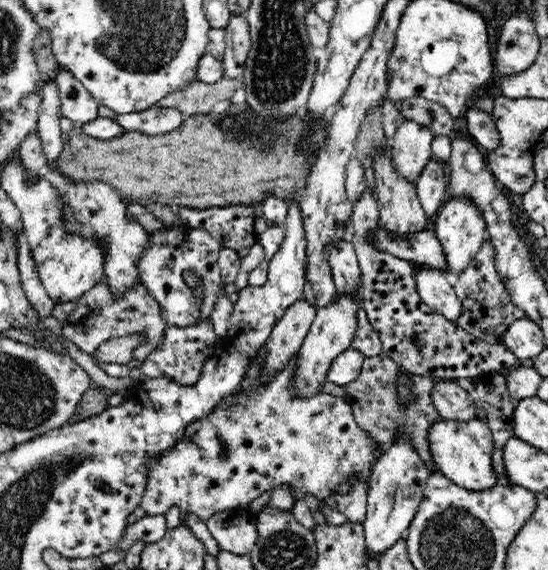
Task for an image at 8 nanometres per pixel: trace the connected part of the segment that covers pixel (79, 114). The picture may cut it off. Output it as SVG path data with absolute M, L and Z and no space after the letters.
M58 68L55 80L61 100L61 111L73 123L83 125L97 116L99 104L87 89L69 71Z

